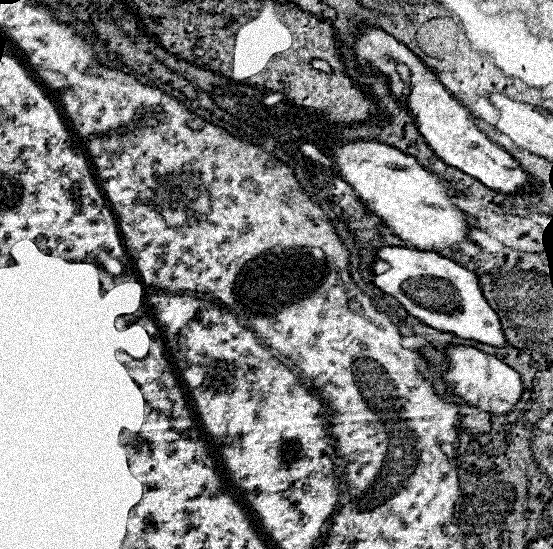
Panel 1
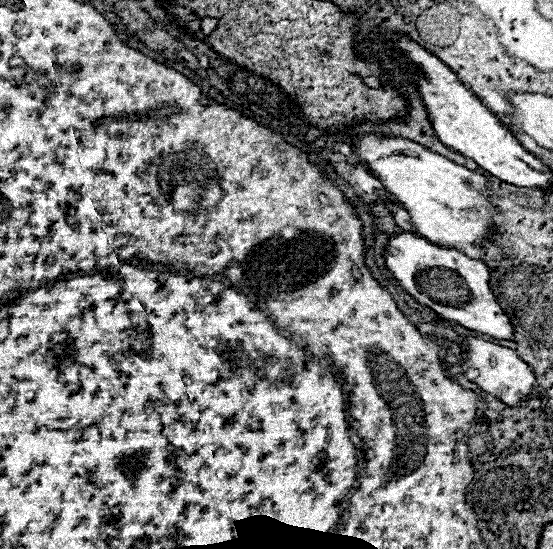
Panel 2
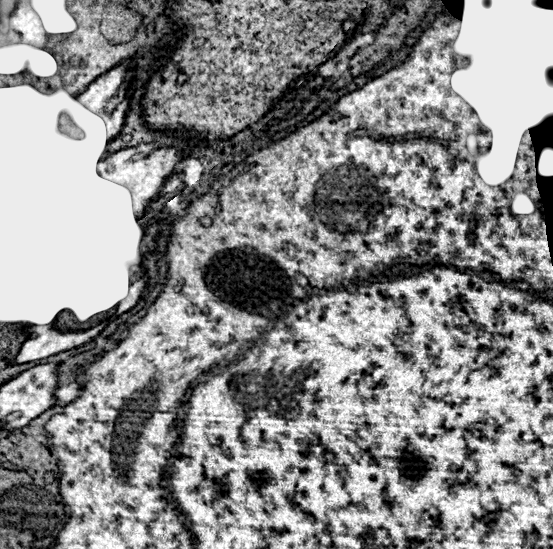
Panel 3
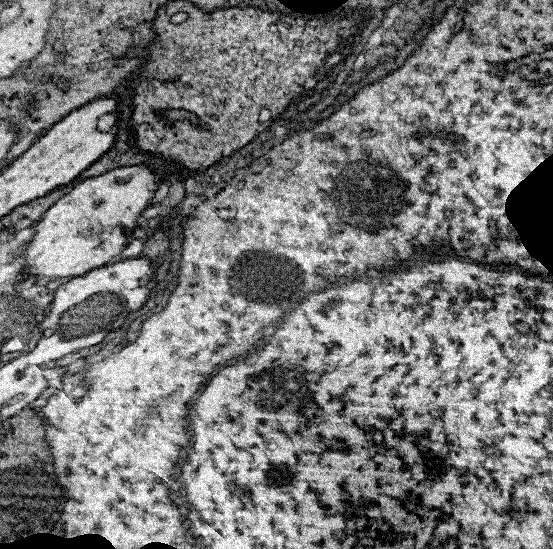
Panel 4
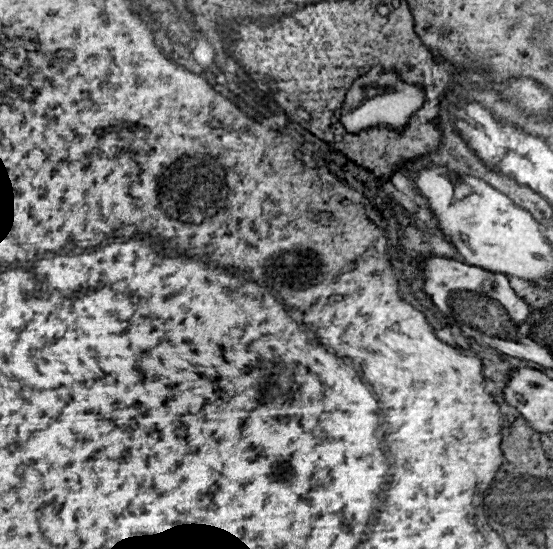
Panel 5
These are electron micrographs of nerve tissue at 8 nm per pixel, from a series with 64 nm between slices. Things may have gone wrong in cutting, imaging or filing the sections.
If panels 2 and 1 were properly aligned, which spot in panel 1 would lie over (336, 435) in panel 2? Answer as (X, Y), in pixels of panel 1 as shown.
(327, 451)

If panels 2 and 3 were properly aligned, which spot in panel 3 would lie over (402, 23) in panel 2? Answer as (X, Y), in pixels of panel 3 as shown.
(158, 22)

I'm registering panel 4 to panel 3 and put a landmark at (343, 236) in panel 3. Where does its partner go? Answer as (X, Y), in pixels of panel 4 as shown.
(363, 233)

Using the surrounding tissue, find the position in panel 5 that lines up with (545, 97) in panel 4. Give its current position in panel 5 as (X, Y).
(16, 90)

